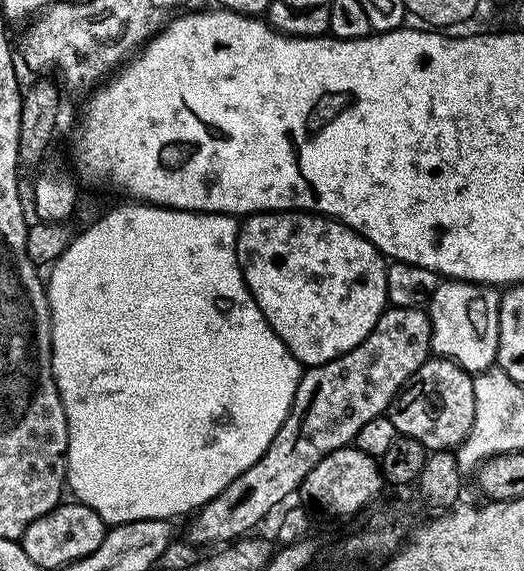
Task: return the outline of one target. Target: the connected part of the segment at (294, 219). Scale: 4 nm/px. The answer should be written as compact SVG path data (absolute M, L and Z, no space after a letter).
M271 211L268 213L251 213L239 224L238 242L236 243L236 255L238 256L238 265L242 269L242 277L246 280L250 293L256 299L264 319L280 335L280 339L288 347L288 351L298 360L298 364L303 367L313 367L323 365L348 351L355 349L376 327L380 315L387 308L386 300L386 266L381 253L376 246L368 243L355 229L350 229L343 225L341 221L336 221L332 217L323 217L313 211Z

